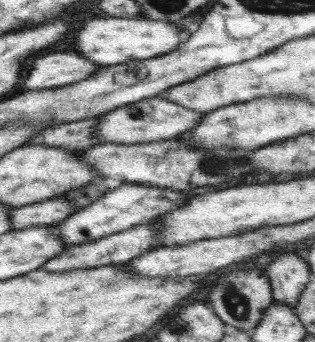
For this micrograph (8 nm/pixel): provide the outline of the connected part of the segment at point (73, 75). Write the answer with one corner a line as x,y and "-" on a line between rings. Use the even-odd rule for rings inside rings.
77,52
43,53
33,61
25,87
51,89
71,85
93,76
97,67
97,64

